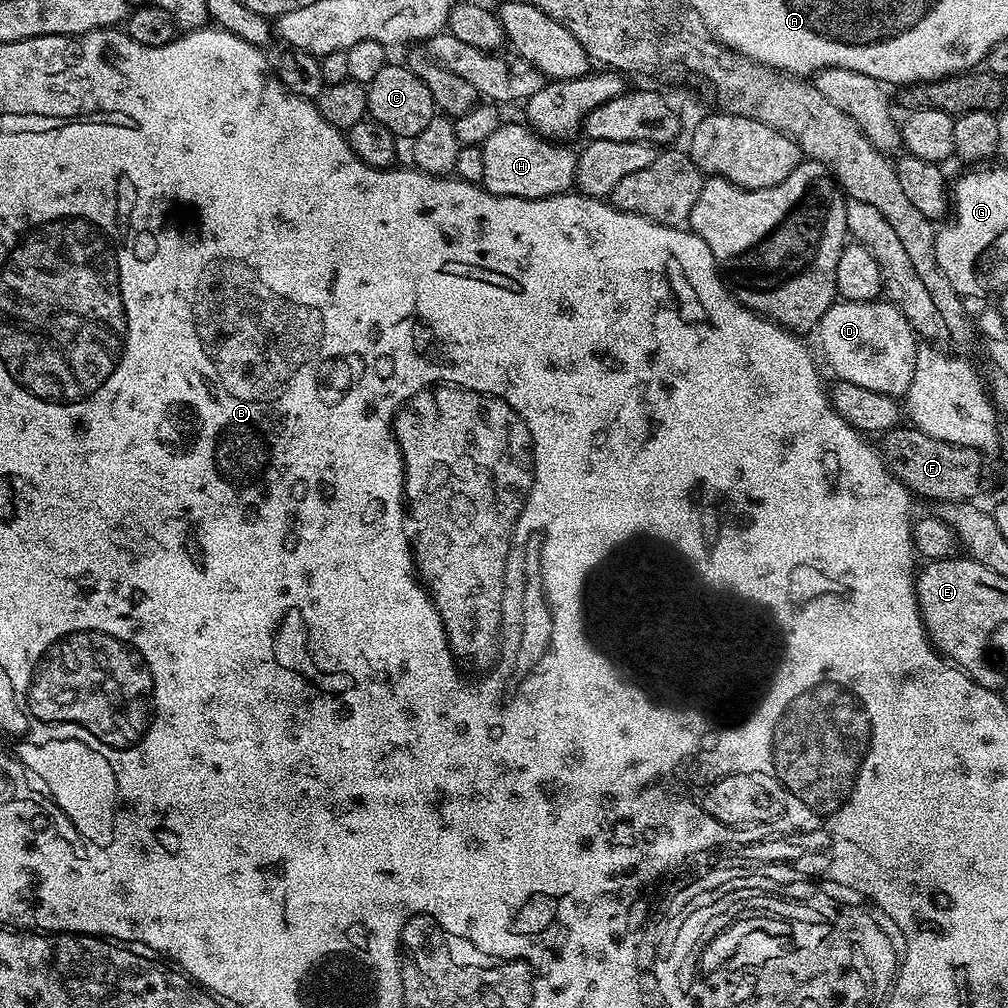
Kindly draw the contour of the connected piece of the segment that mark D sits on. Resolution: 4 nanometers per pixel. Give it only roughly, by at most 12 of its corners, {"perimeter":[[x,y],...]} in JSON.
{"perimeter":[[881,298],[818,325],[836,380],[903,397],[918,337]]}

